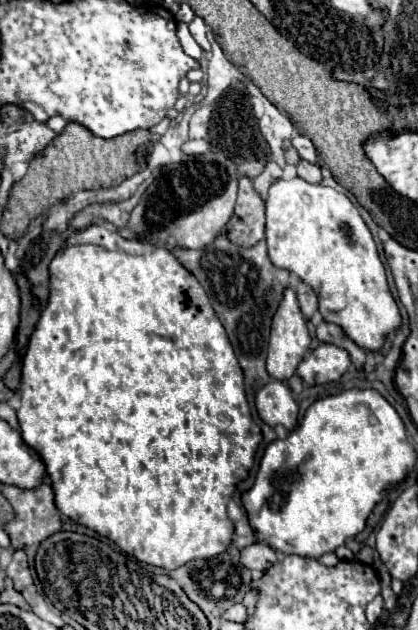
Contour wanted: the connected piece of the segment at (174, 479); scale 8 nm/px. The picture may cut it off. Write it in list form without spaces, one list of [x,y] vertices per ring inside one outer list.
[[[89,226],[71,236],[63,250],[57,252],[51,266],[51,296],[43,310],[31,338],[21,370],[21,408],[17,410],[23,440],[39,454],[51,478],[55,506],[67,518],[87,526],[99,536],[113,540],[123,552],[135,556],[139,562],[177,570],[185,562],[199,558],[213,558],[227,550],[233,538],[233,522],[227,518],[227,502],[231,500],[237,484],[247,478],[255,450],[261,442],[261,430],[253,424],[249,404],[243,390],[243,370],[229,346],[223,324],[219,322],[205,290],[197,278],[187,272],[169,250],[159,250],[155,244],[125,240],[117,232],[103,226]]]

